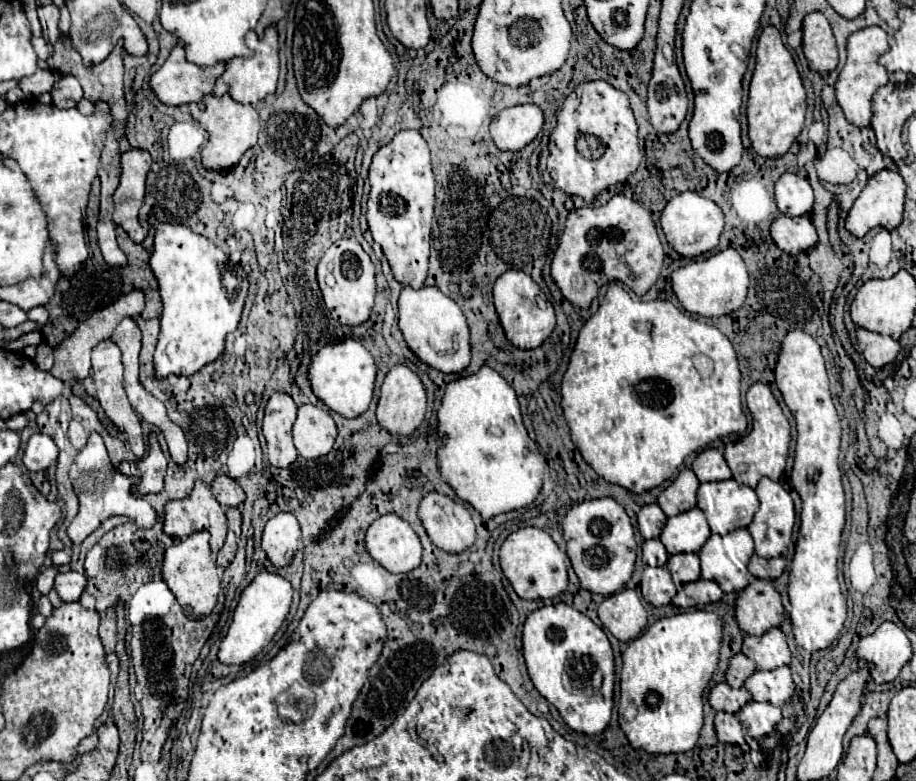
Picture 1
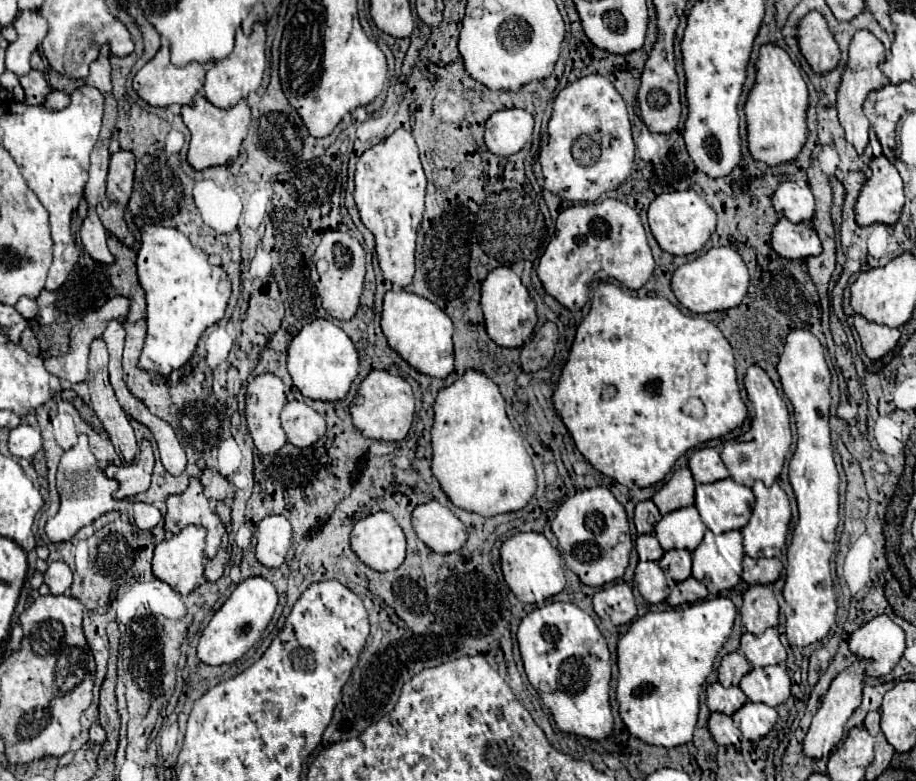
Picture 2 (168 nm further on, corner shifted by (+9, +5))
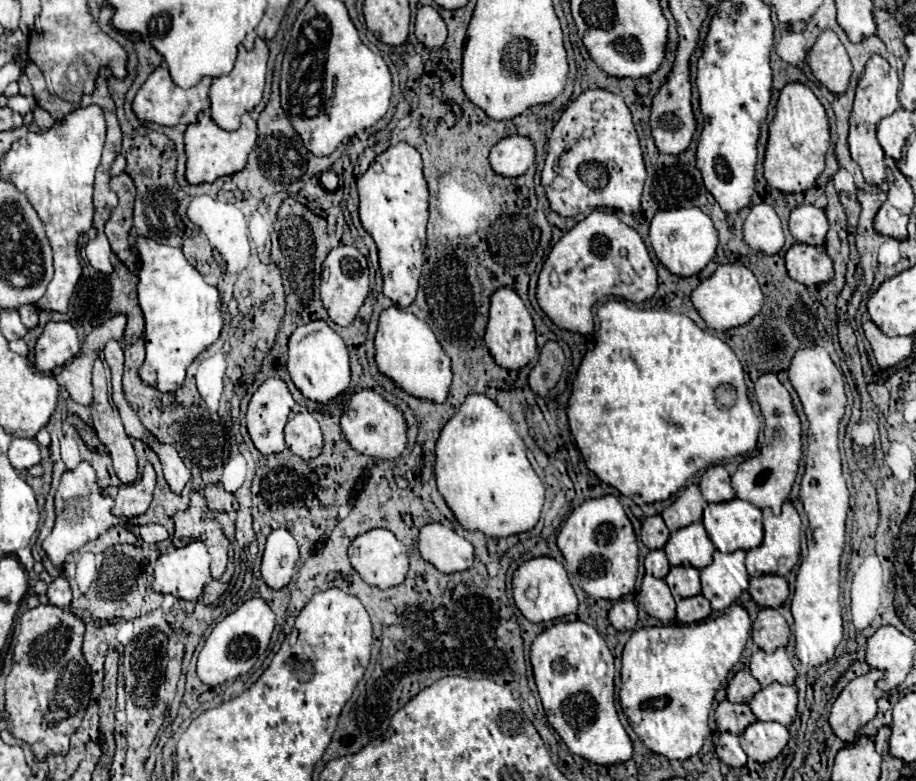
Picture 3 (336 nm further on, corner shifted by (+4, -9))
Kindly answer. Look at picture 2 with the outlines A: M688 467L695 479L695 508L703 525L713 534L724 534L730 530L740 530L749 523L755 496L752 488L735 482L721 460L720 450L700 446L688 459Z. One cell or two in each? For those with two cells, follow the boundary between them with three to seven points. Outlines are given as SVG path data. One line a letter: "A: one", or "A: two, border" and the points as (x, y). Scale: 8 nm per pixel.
A: two, border (730, 477), (724, 477), (709, 483), (696, 483)

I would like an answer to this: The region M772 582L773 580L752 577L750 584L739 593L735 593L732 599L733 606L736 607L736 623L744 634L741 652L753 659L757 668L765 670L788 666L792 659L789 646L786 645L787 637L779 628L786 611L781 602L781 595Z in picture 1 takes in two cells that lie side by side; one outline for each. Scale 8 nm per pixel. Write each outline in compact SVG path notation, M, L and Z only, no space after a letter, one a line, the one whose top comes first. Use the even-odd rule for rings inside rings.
M752 577L748 586L734 594L735 620L744 635L760 636L780 626L786 611L772 582Z
M773 627L760 636L745 634L741 652L749 659L753 659L760 669L788 666L792 657L789 646L786 645L786 638L779 627Z

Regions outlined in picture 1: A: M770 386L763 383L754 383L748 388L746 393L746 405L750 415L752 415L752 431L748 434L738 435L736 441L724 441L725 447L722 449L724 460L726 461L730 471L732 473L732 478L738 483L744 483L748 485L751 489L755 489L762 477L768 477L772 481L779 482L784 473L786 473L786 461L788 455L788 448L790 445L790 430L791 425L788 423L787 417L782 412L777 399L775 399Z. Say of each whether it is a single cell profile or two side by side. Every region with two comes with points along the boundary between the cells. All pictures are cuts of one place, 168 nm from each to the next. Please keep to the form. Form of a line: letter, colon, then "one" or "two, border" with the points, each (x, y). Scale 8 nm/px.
A: one

